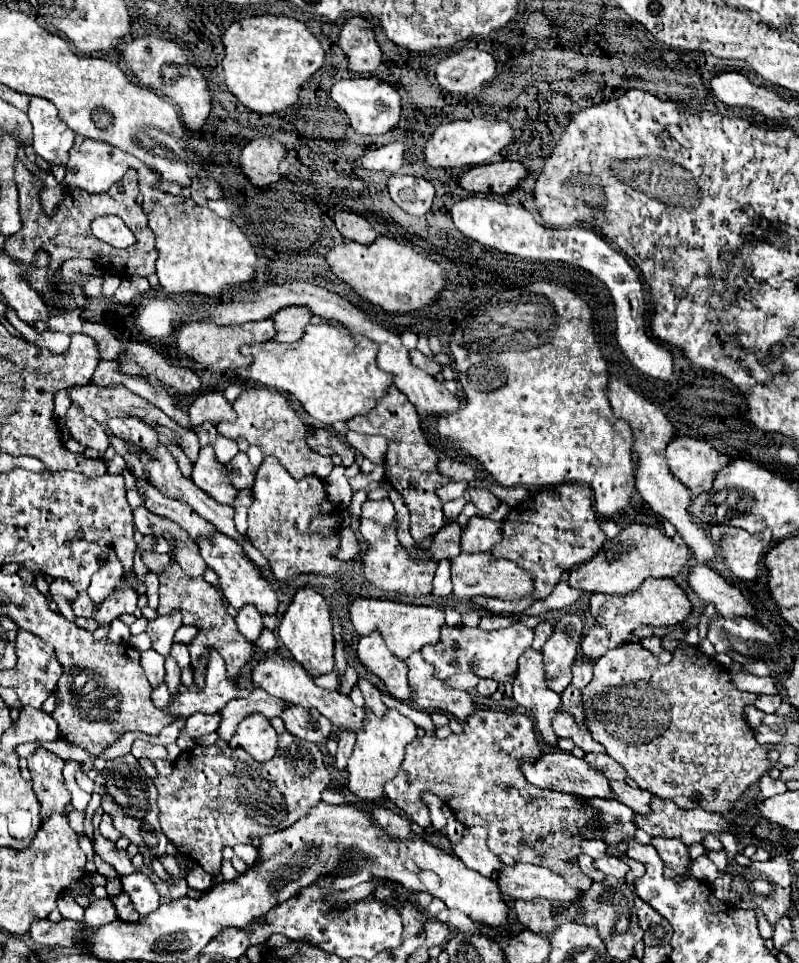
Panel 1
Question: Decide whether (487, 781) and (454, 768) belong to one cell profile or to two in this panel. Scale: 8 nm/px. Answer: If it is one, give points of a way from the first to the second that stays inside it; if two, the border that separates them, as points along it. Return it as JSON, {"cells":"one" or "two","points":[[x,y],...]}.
{"cells":"one","points":[[470,780]]}

